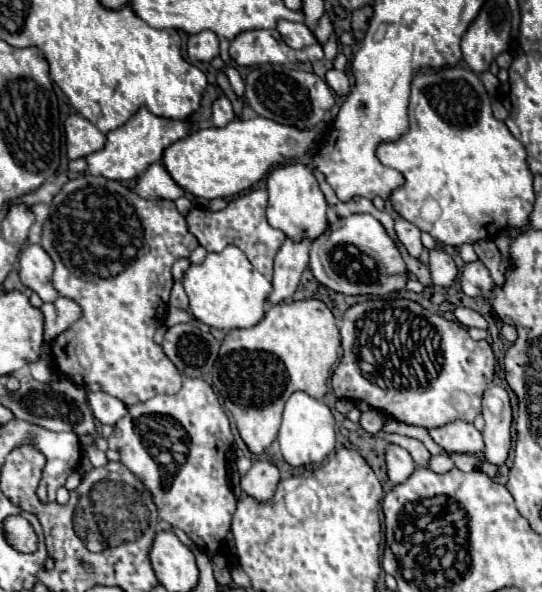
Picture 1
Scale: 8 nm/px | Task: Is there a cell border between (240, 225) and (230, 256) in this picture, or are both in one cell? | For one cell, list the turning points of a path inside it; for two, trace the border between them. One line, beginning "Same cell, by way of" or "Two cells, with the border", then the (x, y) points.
Two cells, with the border (208, 252), (221, 252), (227, 245), (236, 245), (245, 253), (251, 265), (270, 280)

